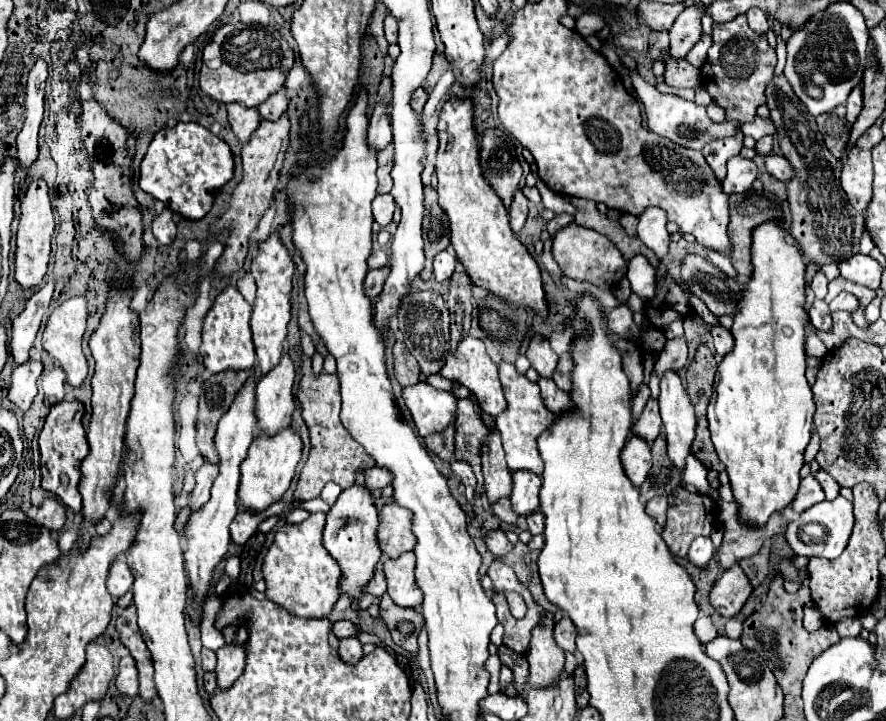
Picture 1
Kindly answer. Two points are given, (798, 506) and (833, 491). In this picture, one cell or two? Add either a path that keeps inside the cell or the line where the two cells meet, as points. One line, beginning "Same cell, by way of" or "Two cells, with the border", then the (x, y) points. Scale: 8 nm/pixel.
Two cells, with the border (815, 476), (815, 478), (820, 482), (821, 488), (823, 488), (823, 490), (825, 491), (826, 499)

